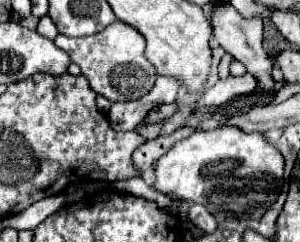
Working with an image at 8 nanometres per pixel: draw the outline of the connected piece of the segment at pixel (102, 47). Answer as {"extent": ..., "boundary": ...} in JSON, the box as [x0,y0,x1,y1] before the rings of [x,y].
{"extent":[54,21,156,101],"boundary":[[[114,21],[102,33],[96,33],[92,37],[72,39],[66,35],[58,35],[54,43],[60,49],[64,49],[70,55],[70,59],[82,69],[82,75],[88,79],[90,87],[96,89],[98,95],[104,95],[108,101],[138,99],[146,95],[156,81],[156,71],[144,57],[144,37],[130,25],[124,25],[122,21]]]}

